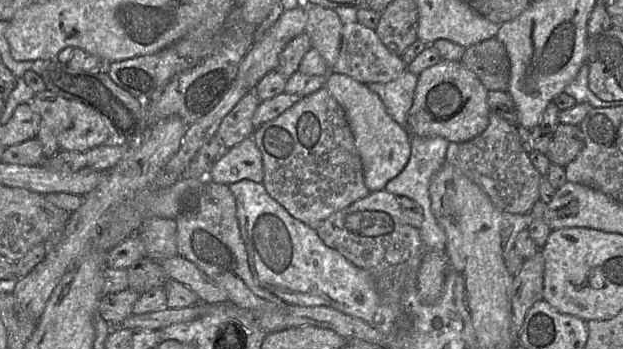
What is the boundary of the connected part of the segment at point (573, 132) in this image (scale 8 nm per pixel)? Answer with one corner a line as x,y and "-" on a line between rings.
559,123
546,156
551,163
565,167
584,147
583,133
577,125

